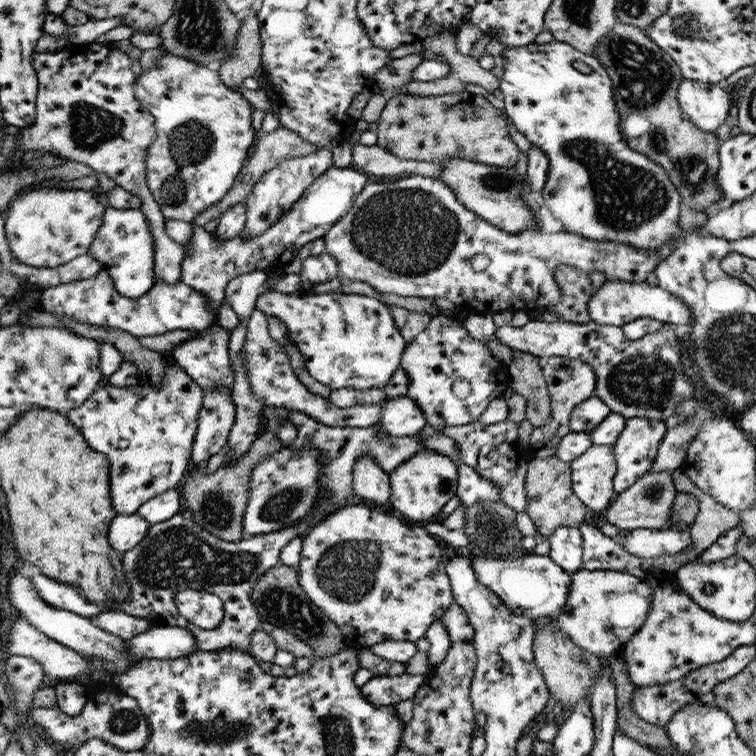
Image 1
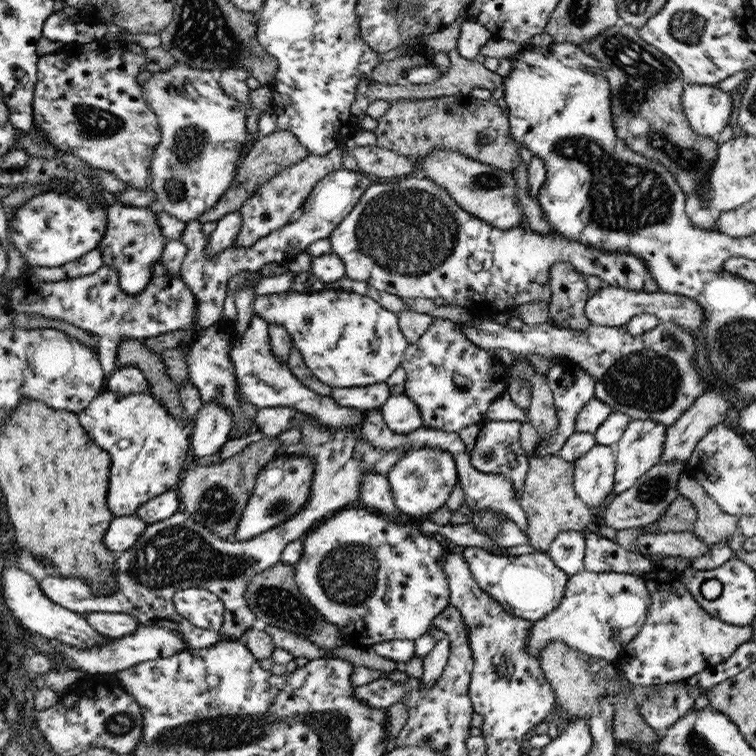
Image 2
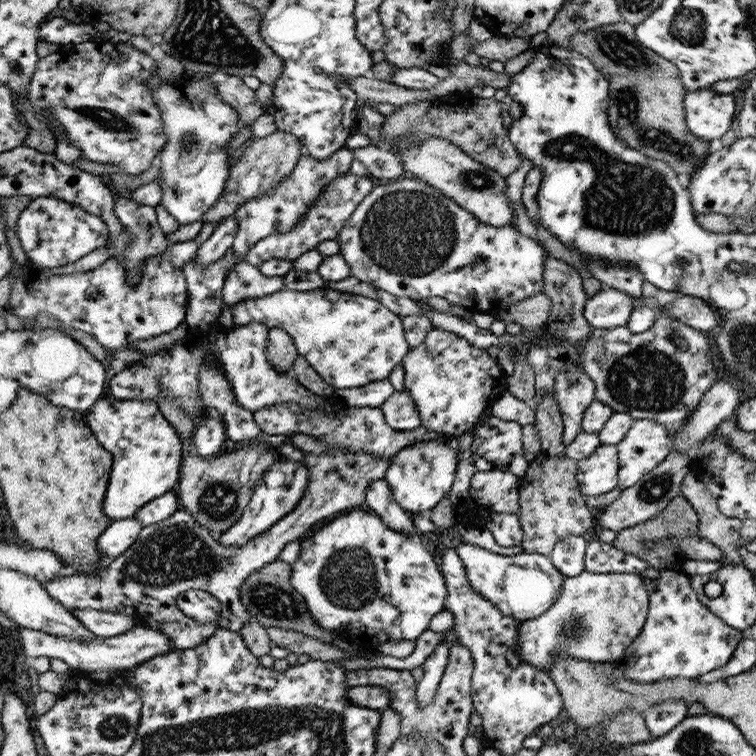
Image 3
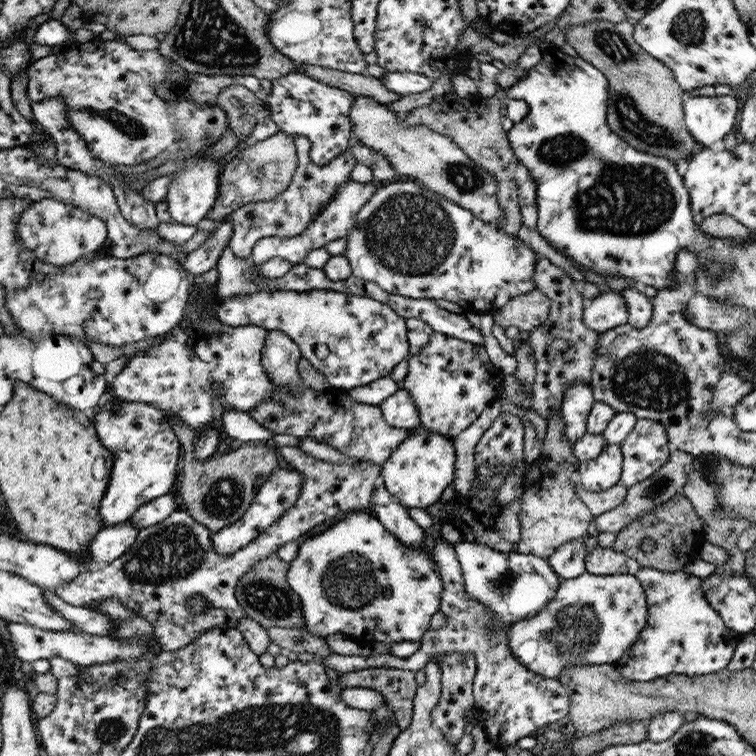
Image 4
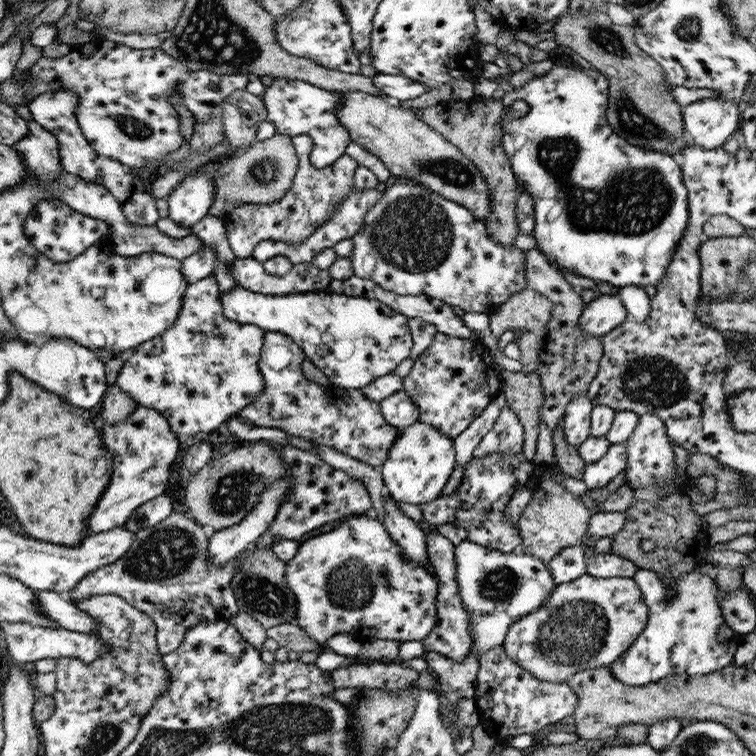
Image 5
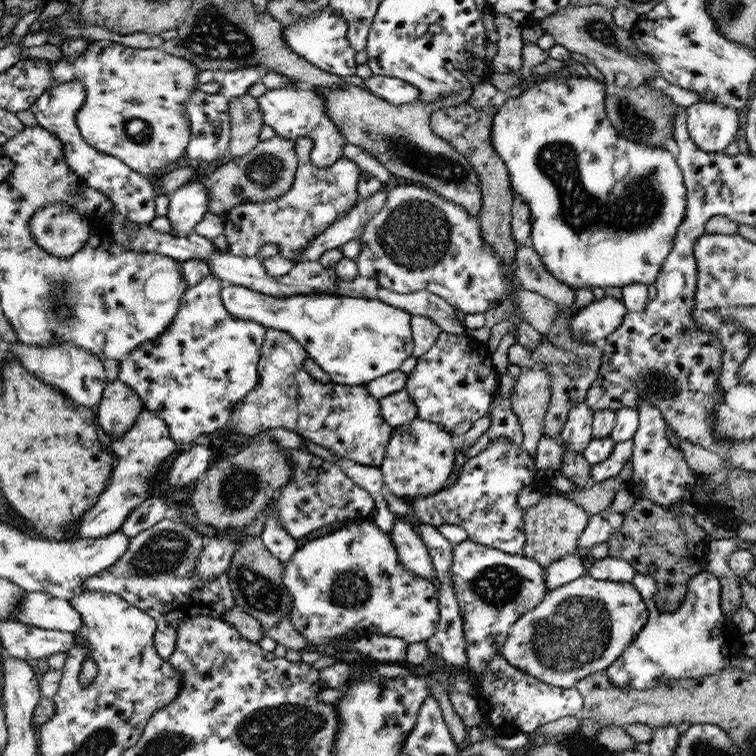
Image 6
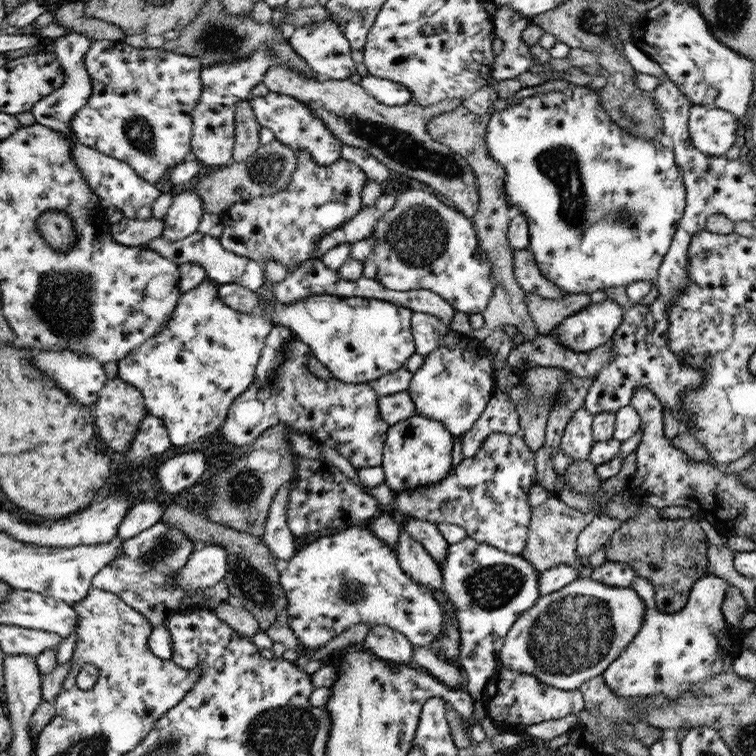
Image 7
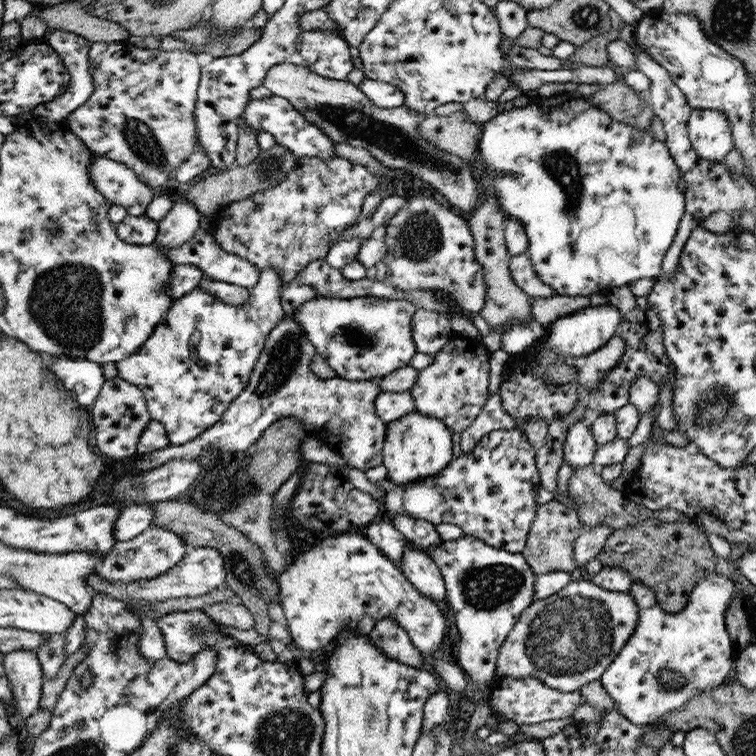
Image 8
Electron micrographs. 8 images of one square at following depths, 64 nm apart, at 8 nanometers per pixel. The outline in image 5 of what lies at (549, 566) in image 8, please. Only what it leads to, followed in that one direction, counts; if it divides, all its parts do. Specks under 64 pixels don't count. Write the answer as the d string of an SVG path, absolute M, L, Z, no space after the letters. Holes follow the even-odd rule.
M555 463L536 465L536 472L542 472L540 466L544 467L540 486L538 489L534 489L534 486L530 488L534 496L518 520L520 538L522 538L519 551L538 557L548 564L551 558L560 551L581 542L593 512L581 501L580 497L566 491L560 485L559 480L566 476Z

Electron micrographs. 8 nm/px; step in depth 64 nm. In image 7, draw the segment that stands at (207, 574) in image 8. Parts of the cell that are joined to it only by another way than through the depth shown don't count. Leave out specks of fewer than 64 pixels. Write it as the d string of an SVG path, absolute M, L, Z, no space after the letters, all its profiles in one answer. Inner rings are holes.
M204 545L202 550L195 550L186 565L179 570L179 573L171 578L171 582L183 590L204 590L211 588L227 576L227 550L218 545Z

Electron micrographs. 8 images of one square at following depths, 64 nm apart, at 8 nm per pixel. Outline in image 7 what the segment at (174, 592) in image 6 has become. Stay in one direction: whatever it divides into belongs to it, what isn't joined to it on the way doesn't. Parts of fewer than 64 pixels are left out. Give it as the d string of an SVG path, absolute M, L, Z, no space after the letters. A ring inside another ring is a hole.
M158 522L136 535L134 538L124 541L120 554L114 557L98 574L92 577L94 588L113 592L119 595L124 602L129 603L143 614L148 622L151 622L151 636L148 637L147 647L161 659L170 659L173 650L173 640L170 638L166 627L168 617L178 613L187 613L196 609L204 609L210 612L224 603L228 603L231 595L227 583L221 581L211 588L204 590L183 590L171 582L179 570L186 565L191 554L195 551L196 544L188 539L182 530L174 526L168 526L166 522ZM193 596L206 596L209 601L199 607L182 605L183 598Z

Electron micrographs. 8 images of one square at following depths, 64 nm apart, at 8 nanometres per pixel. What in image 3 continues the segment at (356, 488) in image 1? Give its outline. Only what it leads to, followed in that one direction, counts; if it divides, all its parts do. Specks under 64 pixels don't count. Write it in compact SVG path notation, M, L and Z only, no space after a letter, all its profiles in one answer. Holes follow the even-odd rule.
M383 478L375 480L368 487L364 502L365 508L378 515L388 528L406 534L420 531L410 514L394 500L391 488Z

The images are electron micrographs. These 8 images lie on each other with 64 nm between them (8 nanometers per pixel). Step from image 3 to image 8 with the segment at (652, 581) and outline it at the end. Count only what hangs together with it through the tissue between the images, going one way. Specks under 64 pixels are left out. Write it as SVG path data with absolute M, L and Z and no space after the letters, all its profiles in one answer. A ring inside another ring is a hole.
M716 572L709 574L697 583L680 612L669 613L657 603L655 592L649 586L641 582L632 583L629 592L638 609L636 628L622 650L599 678L604 690L615 702L616 708L630 722L637 725L657 725L663 716L667 716L669 712L680 710L693 696L698 696L701 690L716 688L721 682L727 680L738 659L738 648L729 637L725 623L727 608L735 597L736 588L732 578ZM662 669L683 674L687 683L683 688L663 686L661 682L657 681L657 674Z

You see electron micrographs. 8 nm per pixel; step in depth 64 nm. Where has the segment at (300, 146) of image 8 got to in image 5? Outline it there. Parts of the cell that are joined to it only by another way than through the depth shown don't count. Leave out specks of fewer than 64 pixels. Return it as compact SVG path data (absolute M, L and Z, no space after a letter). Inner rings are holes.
M275 79L261 99L265 102L267 121L271 122L278 134L289 137L308 135L312 140L310 161L319 168L326 168L347 152L351 143L347 127L339 122L337 108L341 105L343 93L324 90L310 82L296 79Z

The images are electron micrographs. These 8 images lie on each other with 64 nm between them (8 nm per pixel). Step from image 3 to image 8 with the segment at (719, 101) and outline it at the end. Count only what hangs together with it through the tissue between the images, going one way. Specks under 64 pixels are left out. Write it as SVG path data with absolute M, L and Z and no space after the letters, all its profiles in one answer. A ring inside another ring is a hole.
M692 109L687 122L687 133L692 148L704 160L723 162L734 148L729 119L717 110Z

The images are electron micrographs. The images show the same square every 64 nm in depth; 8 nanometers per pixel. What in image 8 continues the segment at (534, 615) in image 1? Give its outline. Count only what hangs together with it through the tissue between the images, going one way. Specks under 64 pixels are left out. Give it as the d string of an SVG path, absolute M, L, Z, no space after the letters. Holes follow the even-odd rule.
M466 534L463 538L458 538L454 542L442 541L438 548L426 553L442 573L445 589L447 590L446 600L448 600L455 612L456 630L460 635L457 660L470 680L468 692L469 690L474 690L475 686L478 686L478 690L483 692L486 682L494 678L497 667L496 659L501 644L506 640L519 616L535 600L537 574L530 568L522 553L512 554L507 550L493 548Z

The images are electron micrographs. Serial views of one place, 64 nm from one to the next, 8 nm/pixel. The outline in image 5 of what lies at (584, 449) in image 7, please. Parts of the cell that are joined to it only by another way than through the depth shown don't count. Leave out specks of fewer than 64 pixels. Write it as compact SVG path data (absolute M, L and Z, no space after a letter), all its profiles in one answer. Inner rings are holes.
M587 393L578 395L576 399L568 403L561 423L568 444L578 447L591 436L591 413L594 406L594 402L588 399Z

